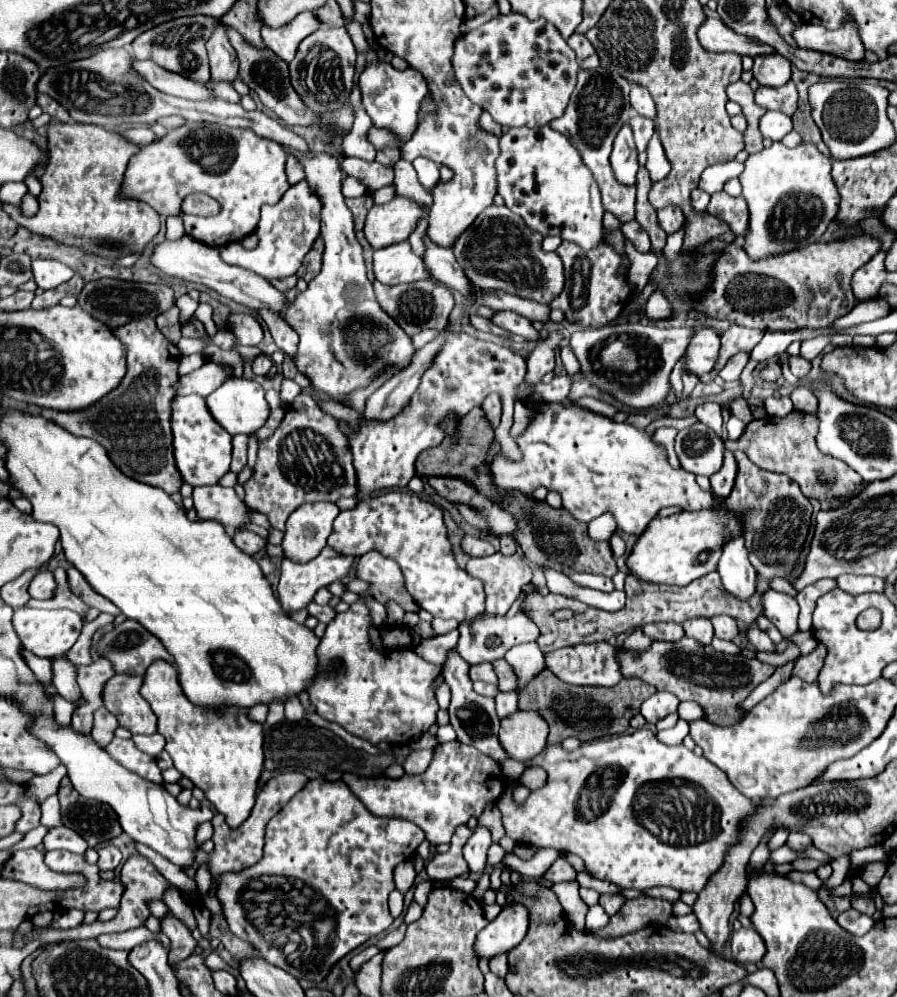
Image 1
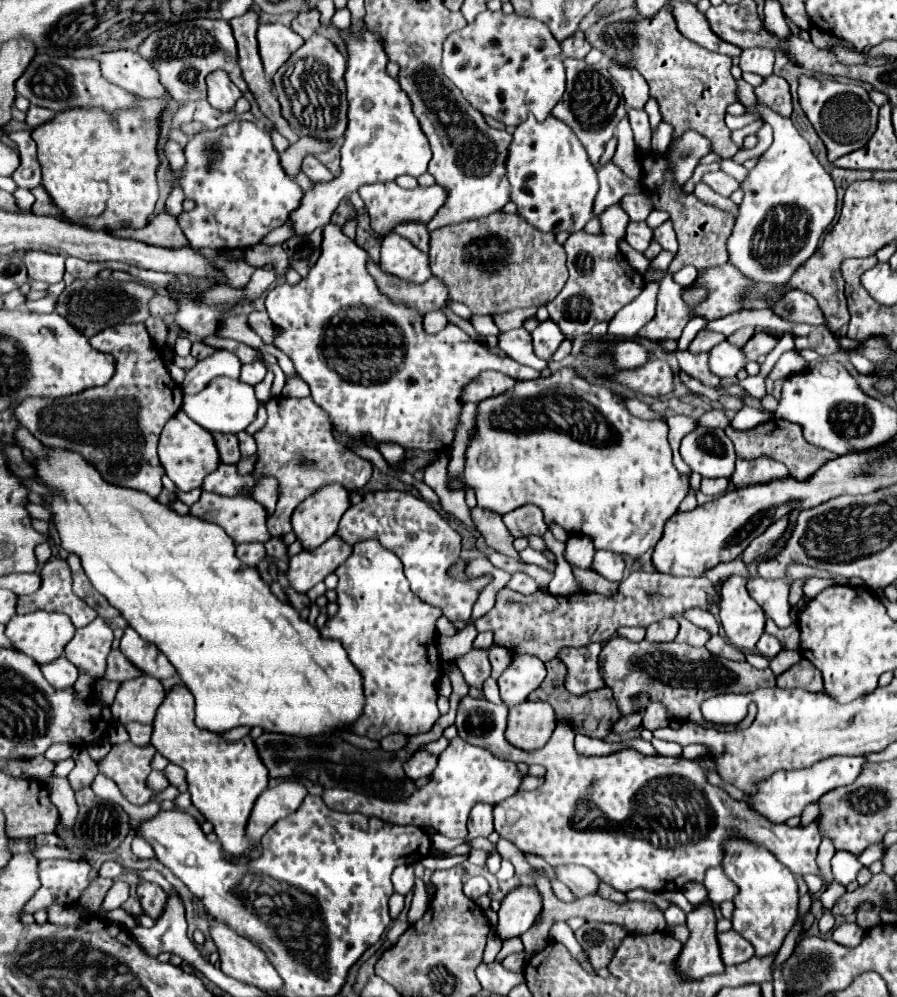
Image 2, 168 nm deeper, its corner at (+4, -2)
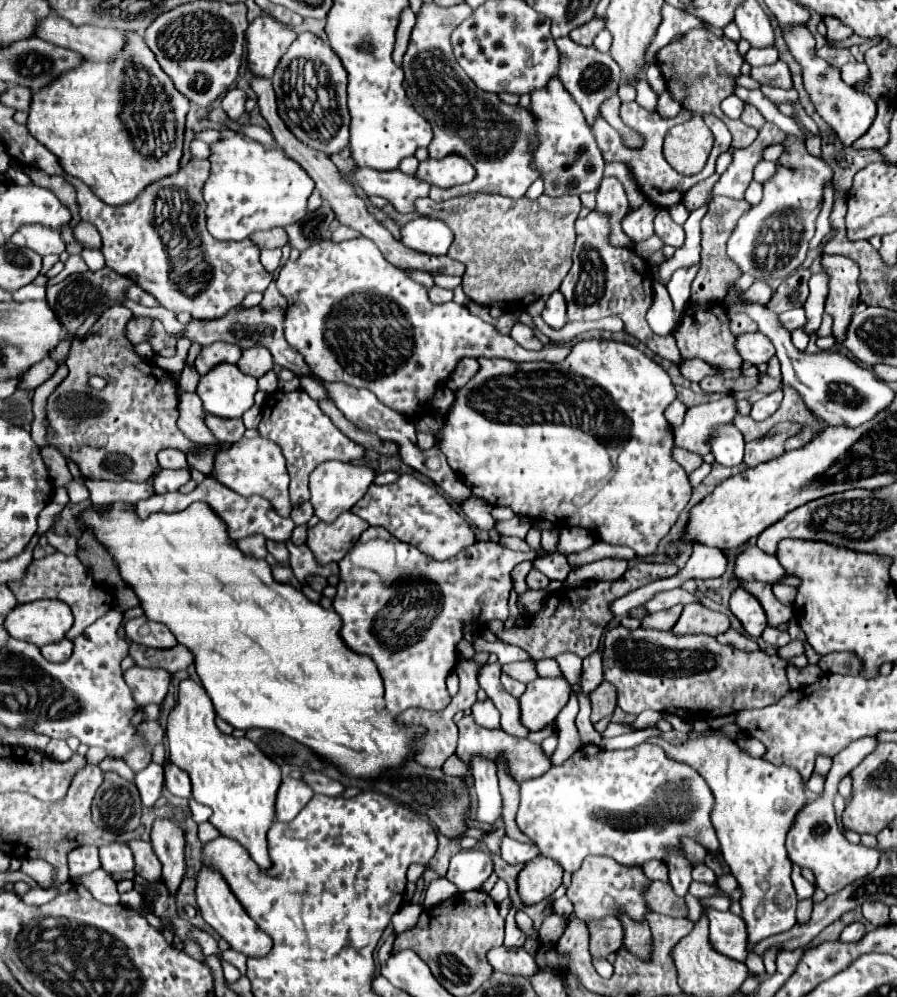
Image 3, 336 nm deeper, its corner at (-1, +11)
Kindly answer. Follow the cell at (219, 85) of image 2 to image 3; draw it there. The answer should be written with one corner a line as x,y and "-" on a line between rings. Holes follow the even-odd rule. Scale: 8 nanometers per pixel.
233,89
229,93
225,93
223,101
221,101
221,107
223,111
229,115
229,119
237,121
243,113
245,113
245,93
241,89

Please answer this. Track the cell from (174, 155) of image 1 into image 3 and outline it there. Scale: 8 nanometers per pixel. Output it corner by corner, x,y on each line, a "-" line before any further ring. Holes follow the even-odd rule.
239,135
211,145
211,175
205,183
203,197
207,201
207,229
215,239
243,241
255,231
271,227
287,227
297,223
307,213
307,199
315,189
313,179
301,169
299,163
289,159
283,151
267,151
261,143
245,141

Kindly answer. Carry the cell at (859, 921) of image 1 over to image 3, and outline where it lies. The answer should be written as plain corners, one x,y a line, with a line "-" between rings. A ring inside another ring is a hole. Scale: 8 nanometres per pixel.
851,923
849,927
843,929
841,941
845,941
845,943
857,943
863,935
865,935
865,925
863,923

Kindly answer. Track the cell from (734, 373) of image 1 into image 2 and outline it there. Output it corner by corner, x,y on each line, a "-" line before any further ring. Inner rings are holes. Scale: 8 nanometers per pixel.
756,332
744,346
742,346
742,352
744,352
744,358
750,362
750,360
758,360
760,356
766,356
774,346
776,346
778,338
772,336
772,334
766,334
766,332

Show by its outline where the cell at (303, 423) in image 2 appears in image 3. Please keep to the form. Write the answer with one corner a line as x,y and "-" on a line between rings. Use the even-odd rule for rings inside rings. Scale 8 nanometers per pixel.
275,391
267,395
263,403
263,419
257,427
259,435
265,439
275,441
285,459
287,459
287,469
291,475
291,485
289,485
289,495
293,505
309,501
309,473
323,461
355,461
363,457
363,447
353,443
349,437
345,437
333,423
331,419
319,409
317,401
313,401
305,391

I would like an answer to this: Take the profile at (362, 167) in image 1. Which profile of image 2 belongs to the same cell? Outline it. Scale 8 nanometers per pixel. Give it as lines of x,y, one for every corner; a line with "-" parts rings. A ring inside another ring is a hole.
376,182
376,184
364,184
358,190
358,194
366,204
370,216
370,228
378,236
390,234
396,228
396,224
402,224
404,220
420,220
420,224
426,224
436,214
436,210
446,202
446,192
438,184
430,188
418,186
414,190
404,190
394,182

